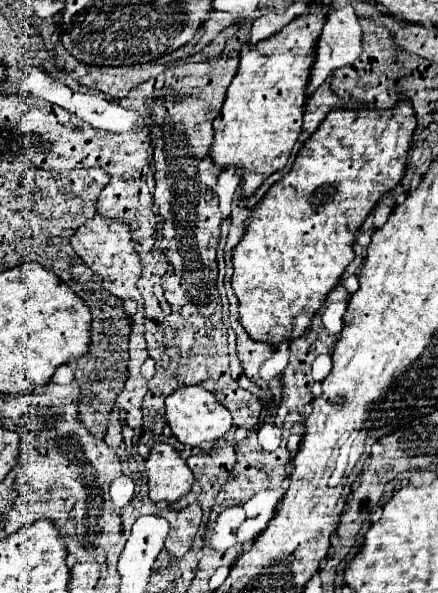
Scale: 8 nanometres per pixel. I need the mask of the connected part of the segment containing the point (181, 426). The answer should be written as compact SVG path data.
M183 386L183 388L175 390L171 396L167 396L165 420L171 426L173 436L191 448L197 448L205 442L217 442L233 426L233 418L229 414L229 410L223 404L219 404L209 390L199 388L199 386Z

